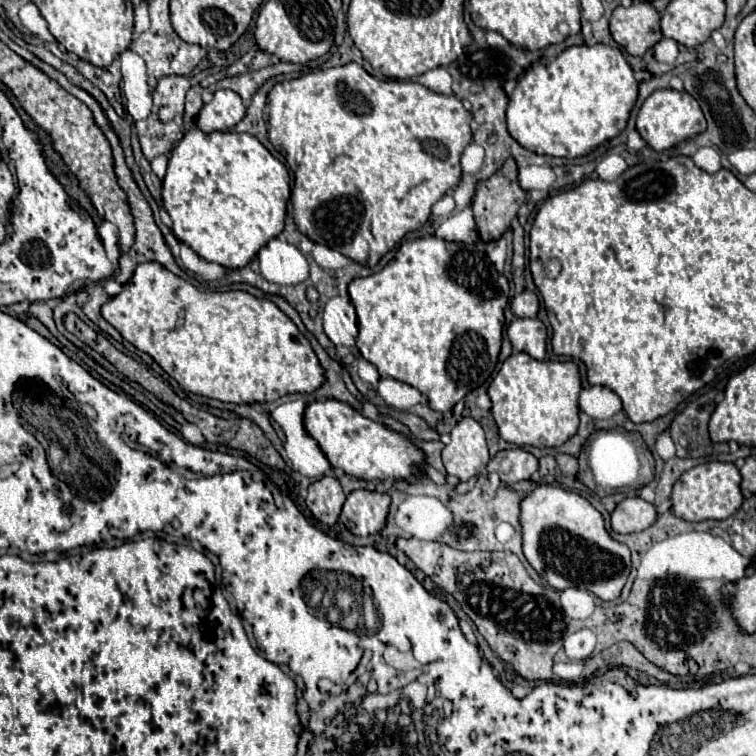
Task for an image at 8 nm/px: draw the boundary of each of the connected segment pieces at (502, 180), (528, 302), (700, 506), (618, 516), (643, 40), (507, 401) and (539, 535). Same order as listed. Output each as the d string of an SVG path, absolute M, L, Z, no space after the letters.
M508 158L506 164L494 176L480 182L476 188L476 196L472 200L472 210L474 210L474 220L478 226L480 238L484 242L498 240L510 228L510 222L516 218L516 214L524 202L526 202L526 192L518 184L518 166L512 158Z
M524 290L520 294L516 294L510 302L512 314L518 318L536 318L538 314L538 296L530 290Z
M706 462L694 466L692 470L684 472L672 490L672 512L678 518L688 522L702 522L702 520L724 520L732 516L742 504L742 490L740 490L740 472L732 462Z
M640 496L624 498L612 512L612 528L620 534L642 532L656 522L656 508Z
M634 2L630 8L618 6L610 18L610 32L632 56L642 56L662 40L660 14L648 2Z
M524 352L508 356L488 388L492 400L492 416L500 436L518 446L562 446L570 440L580 424L578 394L582 390L580 370L574 362L534 360Z
M544 484L522 500L520 510L524 556L552 588L564 590L574 586L602 600L616 600L620 596L632 570L630 550L626 544L610 538L602 514L584 496Z

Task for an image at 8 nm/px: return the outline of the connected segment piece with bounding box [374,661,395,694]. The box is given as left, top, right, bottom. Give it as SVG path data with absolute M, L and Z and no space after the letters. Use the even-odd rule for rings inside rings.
M383 661L380 666L375 666L374 674L376 676L378 693L387 693L387 686L389 686L389 670L395 670L393 667L387 666Z

